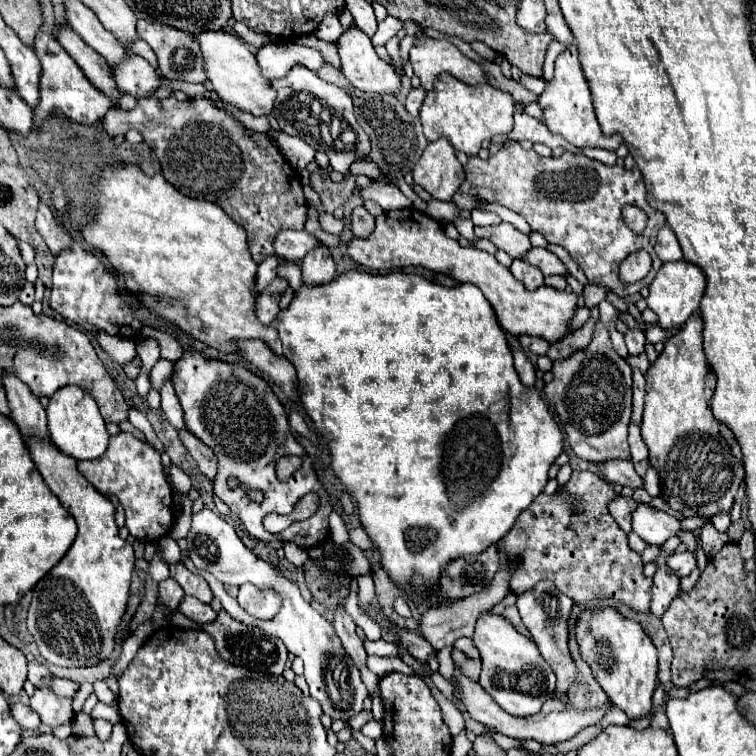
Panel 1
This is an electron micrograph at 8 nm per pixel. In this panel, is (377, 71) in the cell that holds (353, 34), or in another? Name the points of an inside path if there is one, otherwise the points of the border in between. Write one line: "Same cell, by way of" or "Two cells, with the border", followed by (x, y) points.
Same cell, by way of (368, 53)

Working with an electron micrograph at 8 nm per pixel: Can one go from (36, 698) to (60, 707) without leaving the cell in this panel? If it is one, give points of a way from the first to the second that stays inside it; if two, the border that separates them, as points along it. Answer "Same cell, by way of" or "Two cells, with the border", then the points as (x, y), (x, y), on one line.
Same cell, by way of (48, 698)

